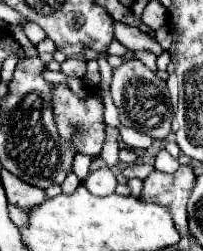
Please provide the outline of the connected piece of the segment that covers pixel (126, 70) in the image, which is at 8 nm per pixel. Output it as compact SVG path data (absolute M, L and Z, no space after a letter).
M131 58L123 62L119 68L113 68L111 80L113 102L119 108L119 120L123 126L129 126L137 132L149 134L155 140L163 140L171 130L171 102L167 96L167 84L157 78L141 60Z

